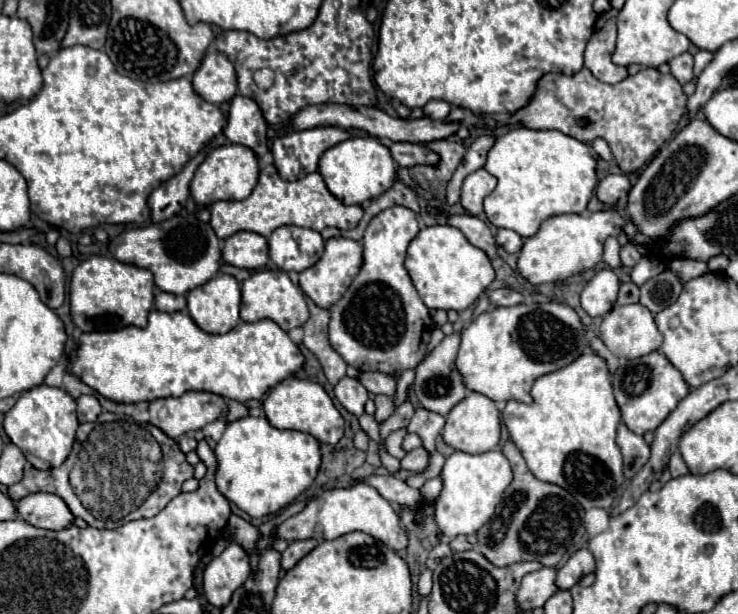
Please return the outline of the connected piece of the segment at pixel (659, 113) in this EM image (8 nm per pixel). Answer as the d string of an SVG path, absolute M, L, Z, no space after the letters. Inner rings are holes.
M589 69L567 77L561 73L545 75L527 107L509 115L503 123L523 123L531 129L557 129L583 143L603 137L623 173L639 171L669 139L673 139L685 115L687 95L679 81L657 69L641 69L637 75L609 85L591 75Z

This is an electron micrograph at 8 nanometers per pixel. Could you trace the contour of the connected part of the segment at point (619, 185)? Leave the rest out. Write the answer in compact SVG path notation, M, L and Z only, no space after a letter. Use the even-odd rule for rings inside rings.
M619 173L619 175L607 175L603 181L599 181L597 197L605 205L615 205L619 201L621 193L629 191L629 187L631 187L631 183L629 183L627 175L623 175L623 173Z

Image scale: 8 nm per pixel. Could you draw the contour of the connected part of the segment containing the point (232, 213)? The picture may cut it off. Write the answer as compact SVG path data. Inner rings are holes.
M275 165L261 167L257 185L247 199L217 201L211 205L211 227L219 239L227 239L237 231L253 231L263 237L269 237L277 227L283 227L283 225L309 227L315 231L321 231L325 227L355 229L361 217L363 217L363 207L345 205L335 195L331 195L327 185L323 185L323 177L317 171L297 181L283 181L277 175Z

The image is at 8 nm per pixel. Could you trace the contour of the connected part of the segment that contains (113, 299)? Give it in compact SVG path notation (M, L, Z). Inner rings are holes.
M89 257L73 269L69 287L71 319L83 333L87 331L117 331L129 325L145 327L153 307L155 283L147 269L121 263L113 257Z

